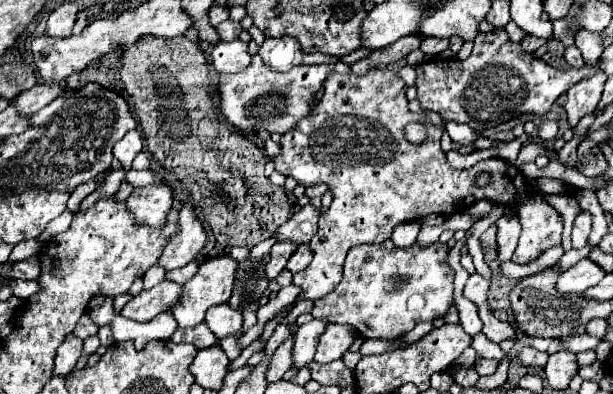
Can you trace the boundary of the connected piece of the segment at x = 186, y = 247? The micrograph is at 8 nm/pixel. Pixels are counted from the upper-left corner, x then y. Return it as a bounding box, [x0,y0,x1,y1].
[158,203,206,269]

